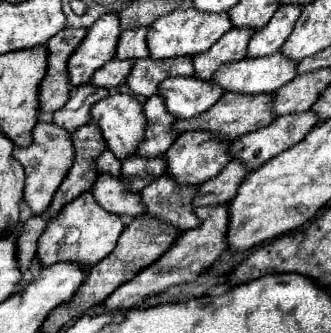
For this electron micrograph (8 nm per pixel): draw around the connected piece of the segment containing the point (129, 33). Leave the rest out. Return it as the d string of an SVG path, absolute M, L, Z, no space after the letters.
M136 28L136 30L126 30L118 38L116 46L116 60L134 60L134 58L146 58L148 56L148 46L144 44L146 28Z

